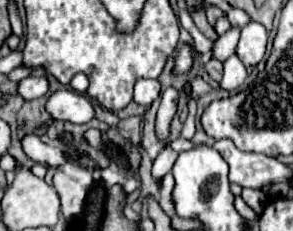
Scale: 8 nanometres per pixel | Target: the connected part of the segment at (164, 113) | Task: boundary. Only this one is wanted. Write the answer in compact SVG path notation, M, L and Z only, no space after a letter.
M168 87L162 93L160 107L156 113L156 137L158 137L158 141L166 141L168 133L170 133L170 125L172 125L172 119L176 115L176 107L178 107L178 95L180 95L180 91L174 87Z

